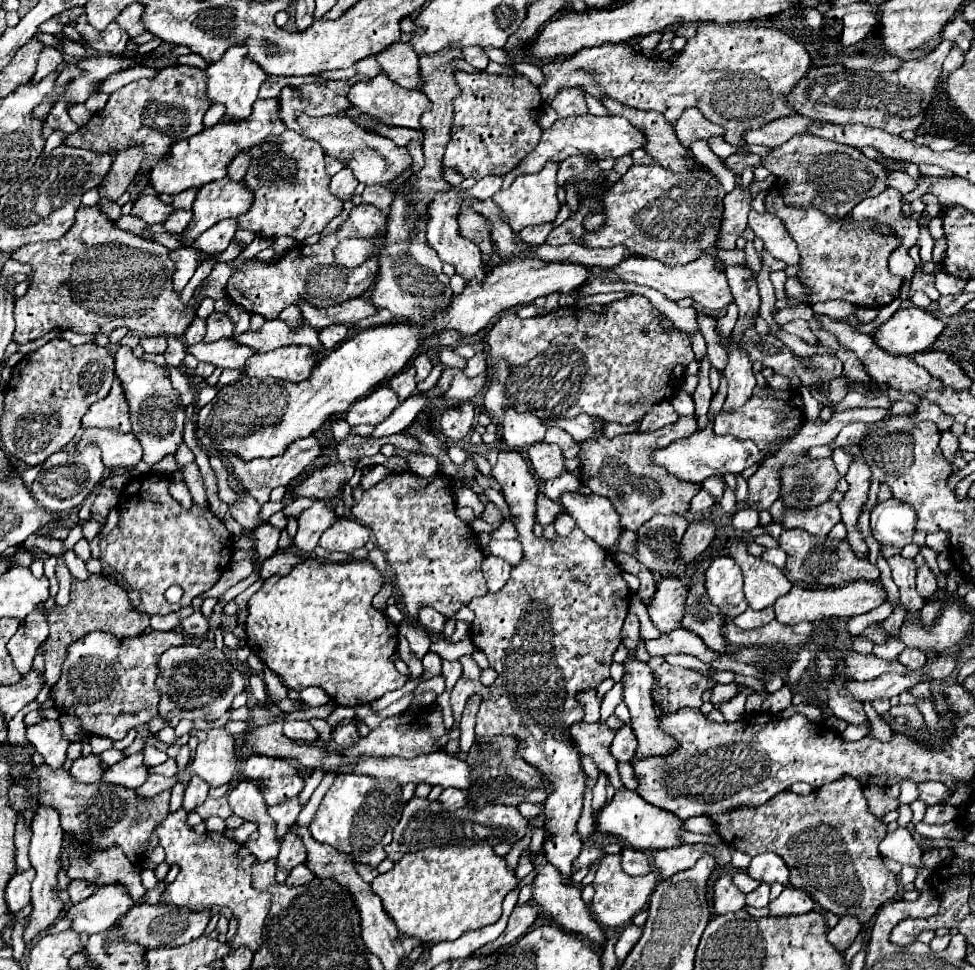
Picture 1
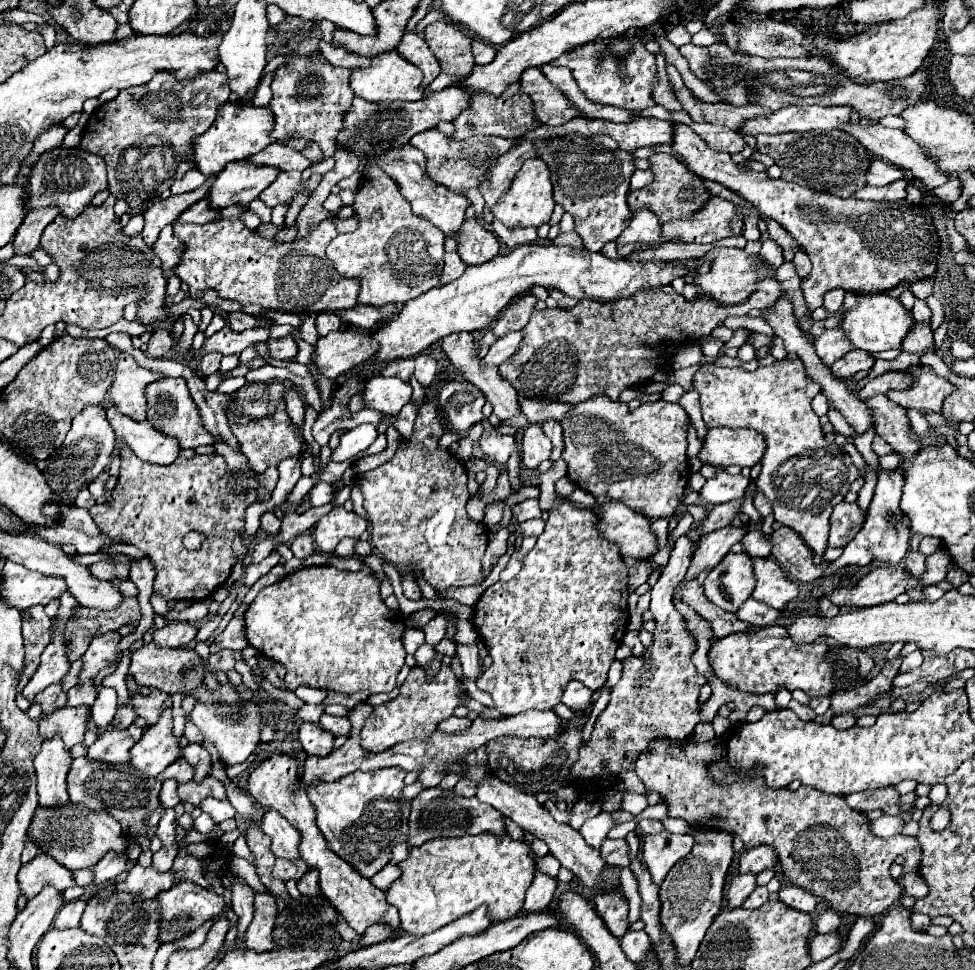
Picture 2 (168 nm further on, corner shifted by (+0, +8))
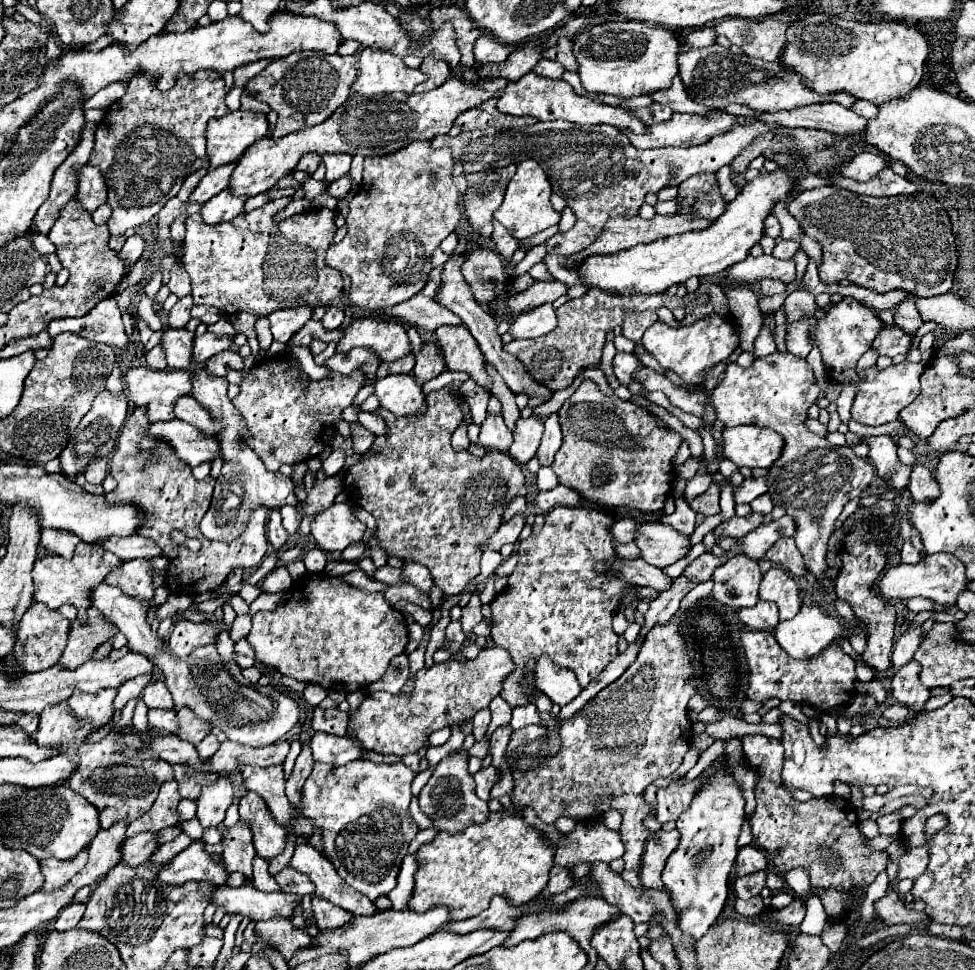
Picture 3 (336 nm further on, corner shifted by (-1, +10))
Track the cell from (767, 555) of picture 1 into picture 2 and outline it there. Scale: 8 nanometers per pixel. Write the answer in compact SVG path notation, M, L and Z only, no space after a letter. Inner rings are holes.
M749 530L743 540L743 550L751 556L751 558L763 558L763 556L769 556L769 548L771 548L771 542L763 538L763 534L759 530Z

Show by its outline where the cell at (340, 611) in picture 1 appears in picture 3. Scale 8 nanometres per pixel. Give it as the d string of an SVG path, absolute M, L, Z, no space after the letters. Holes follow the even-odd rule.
M324 572L306 574L298 582L294 582L288 598L278 604L276 610L256 612L252 616L252 630L248 634L248 644L256 650L256 660L264 666L274 666L280 674L290 676L298 682L318 684L324 690L338 690L344 694L364 690L372 682L378 682L394 656L404 654L408 642L406 618L400 610L394 610L380 592L366 594L352 584L348 584L342 576L328 576Z

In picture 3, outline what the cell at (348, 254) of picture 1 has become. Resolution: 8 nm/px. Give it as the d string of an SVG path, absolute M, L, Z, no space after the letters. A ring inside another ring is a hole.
M412 142L394 154L364 160L364 180L356 196L350 200L350 214L346 216L348 234L326 252L328 266L346 274L352 282L348 294L352 304L366 310L392 308L422 292L432 270L432 252L450 232L456 230L462 218L460 192L452 182L452 166L452 152L448 148L432 150L430 142ZM430 174L436 174L436 182L432 186Z

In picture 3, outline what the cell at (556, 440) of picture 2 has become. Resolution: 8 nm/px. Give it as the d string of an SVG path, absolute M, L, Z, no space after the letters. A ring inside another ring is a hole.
M550 414L544 422L544 436L542 436L542 444L538 448L538 460L542 466L550 466L554 462L554 454L558 452L558 448L562 446L562 432L560 432L560 424L558 424L558 414Z

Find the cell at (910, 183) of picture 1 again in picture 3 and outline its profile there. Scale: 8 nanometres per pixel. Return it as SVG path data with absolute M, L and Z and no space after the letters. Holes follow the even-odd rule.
M860 152L856 154L848 166L842 168L842 176L858 180L858 182L868 182L876 174L880 174L884 168L888 168L888 162L876 154L876 152Z

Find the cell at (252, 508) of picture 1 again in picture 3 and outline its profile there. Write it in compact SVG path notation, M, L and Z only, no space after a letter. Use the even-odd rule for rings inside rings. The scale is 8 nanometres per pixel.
M272 510L272 512L270 512L267 528L267 538L269 542L275 550L280 550L280 548L286 544L288 534L286 534L286 530L284 530L284 526L282 526L282 517L278 510Z

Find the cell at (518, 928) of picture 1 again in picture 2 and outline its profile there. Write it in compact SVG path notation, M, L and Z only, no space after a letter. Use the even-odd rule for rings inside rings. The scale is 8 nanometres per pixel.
M537 872L533 884L527 888L527 898L525 898L525 912L541 912L549 906L549 902L553 900L553 894L557 890L557 880Z

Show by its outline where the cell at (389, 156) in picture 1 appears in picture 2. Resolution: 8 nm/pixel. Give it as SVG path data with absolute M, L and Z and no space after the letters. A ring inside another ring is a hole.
M411 146L395 148L395 150L389 150L389 152L381 152L377 156L367 156L365 164L367 166L369 164L379 164L393 180L397 180L403 196L413 204L413 212L417 212L417 216L431 220L437 228L441 228L445 232L445 236L455 236L457 234L457 230L463 224L463 216L465 216L465 210L467 210L469 202L467 202L465 196L461 196L457 192L451 192L449 188L433 182L427 176L425 156L423 156L421 150L411 148Z

